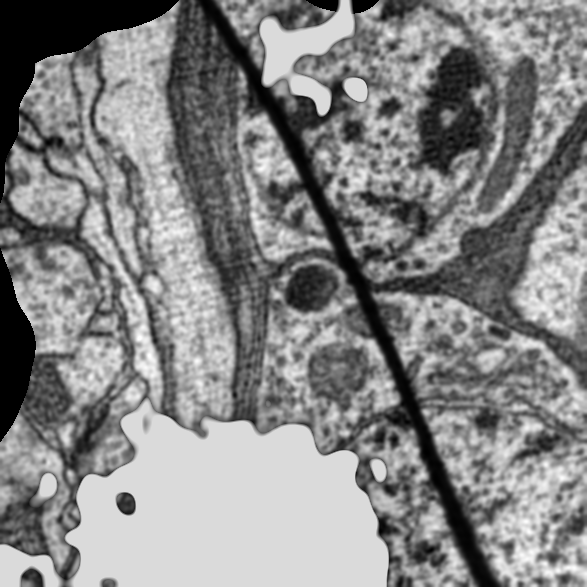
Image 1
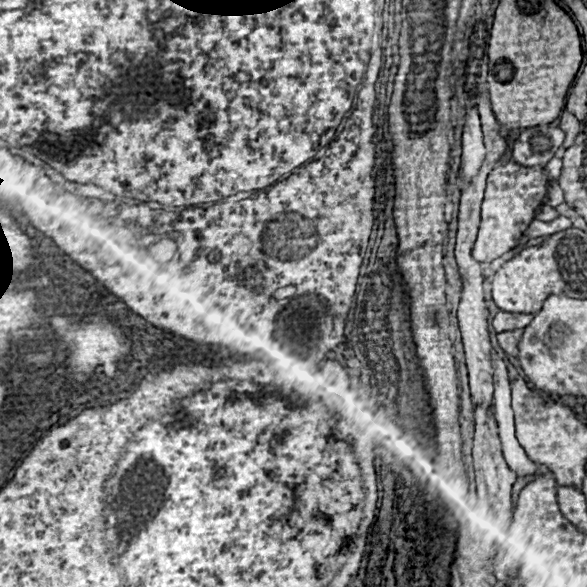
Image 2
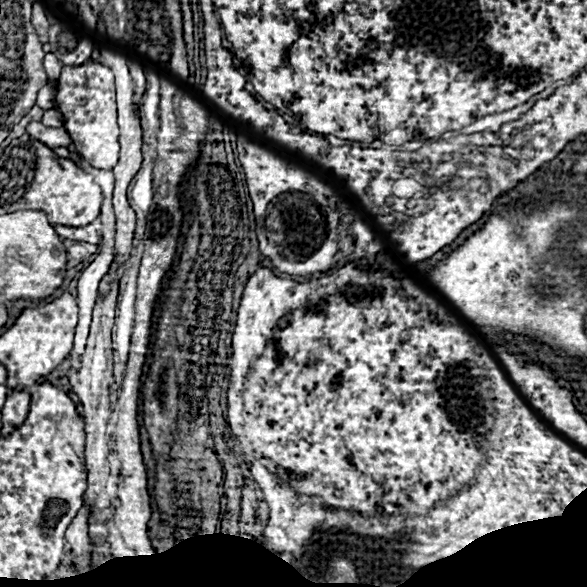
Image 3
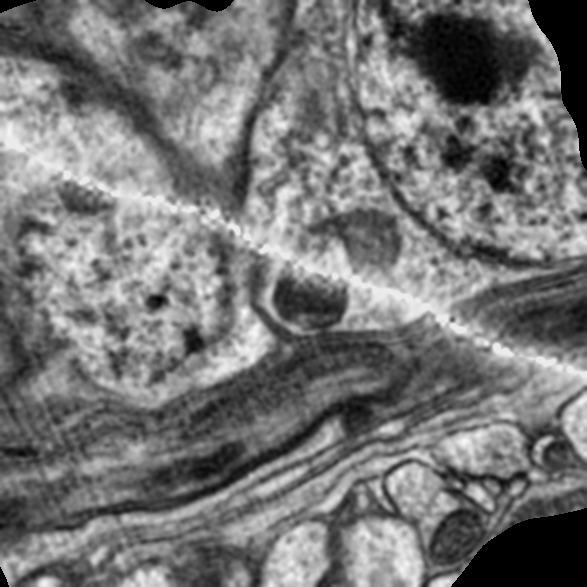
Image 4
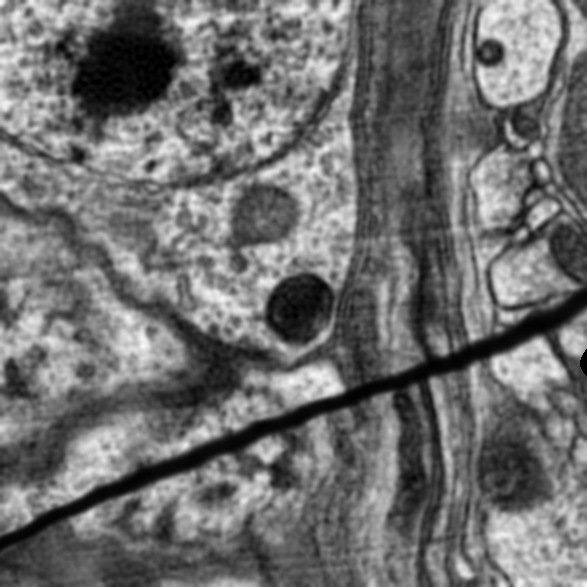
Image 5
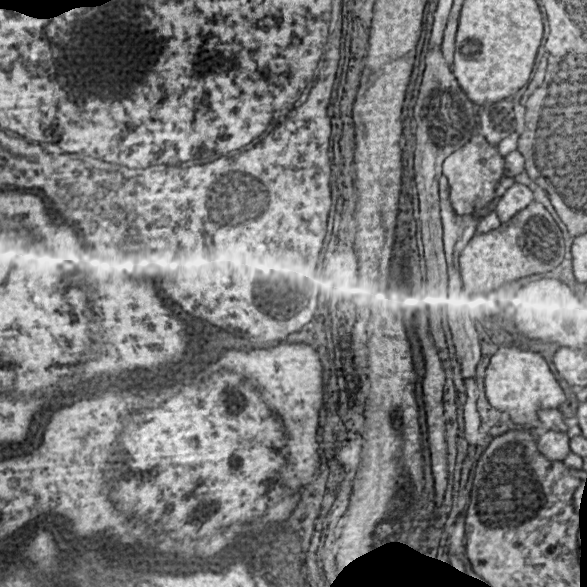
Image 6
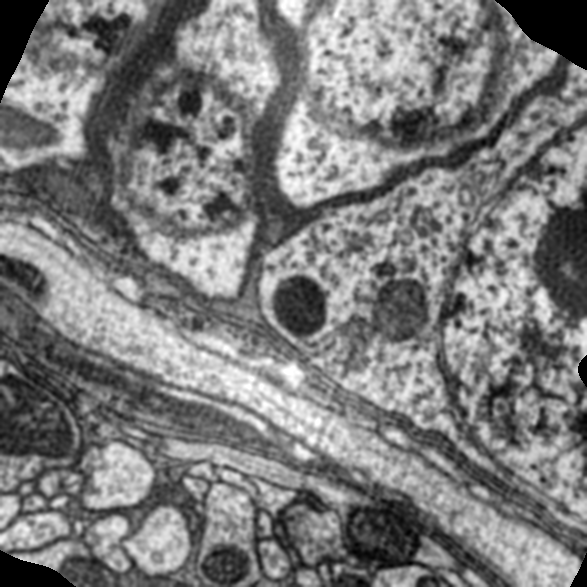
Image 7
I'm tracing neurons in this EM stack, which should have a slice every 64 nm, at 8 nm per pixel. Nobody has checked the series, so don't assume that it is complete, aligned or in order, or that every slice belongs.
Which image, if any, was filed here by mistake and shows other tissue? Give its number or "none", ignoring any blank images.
none

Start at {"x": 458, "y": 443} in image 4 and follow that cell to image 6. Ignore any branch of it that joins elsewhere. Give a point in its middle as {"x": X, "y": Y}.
{"x": 474, "y": 171}

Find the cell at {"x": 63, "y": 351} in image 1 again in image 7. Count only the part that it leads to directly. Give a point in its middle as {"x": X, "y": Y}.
{"x": 160, "y": 546}

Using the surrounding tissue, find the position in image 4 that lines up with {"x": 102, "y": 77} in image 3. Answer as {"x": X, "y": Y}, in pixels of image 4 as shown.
{"x": 511, "y": 432}

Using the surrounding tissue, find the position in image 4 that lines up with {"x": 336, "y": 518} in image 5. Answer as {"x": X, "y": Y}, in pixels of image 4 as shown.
{"x": 104, "y": 420}

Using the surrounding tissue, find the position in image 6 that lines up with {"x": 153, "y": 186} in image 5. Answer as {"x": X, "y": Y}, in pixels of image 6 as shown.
{"x": 131, "y": 172}

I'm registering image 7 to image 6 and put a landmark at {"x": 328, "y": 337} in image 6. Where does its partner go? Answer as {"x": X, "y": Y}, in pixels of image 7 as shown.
{"x": 237, "y": 323}

